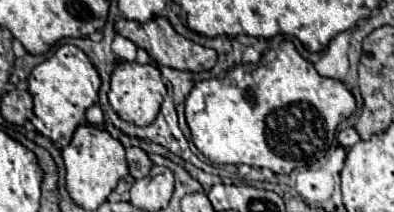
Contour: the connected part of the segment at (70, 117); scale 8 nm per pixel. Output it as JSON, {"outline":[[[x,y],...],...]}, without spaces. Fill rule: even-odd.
{"outline":[[[64,44],[56,54],[38,64],[28,78],[28,92],[33,98],[34,116],[31,123],[36,131],[50,138],[58,150],[70,144],[70,136],[84,122],[84,112],[98,102],[100,76],[88,56],[72,44]]]}

